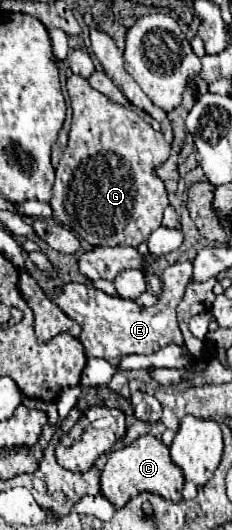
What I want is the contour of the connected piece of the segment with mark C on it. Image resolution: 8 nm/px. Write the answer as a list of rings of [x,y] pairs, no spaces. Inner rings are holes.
[[[151,434],[139,436],[129,446],[113,450],[101,470],[101,492],[115,508],[125,506],[125,502],[139,492],[155,492],[167,500],[177,502],[181,500],[183,482],[183,470],[171,460],[169,448]]]

